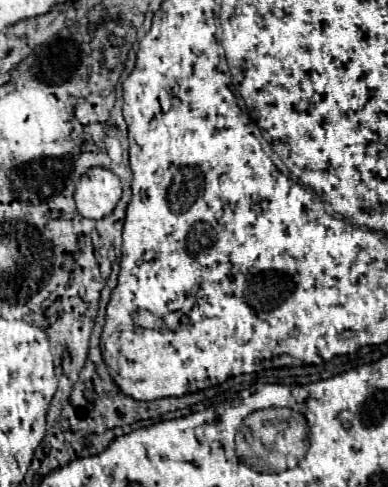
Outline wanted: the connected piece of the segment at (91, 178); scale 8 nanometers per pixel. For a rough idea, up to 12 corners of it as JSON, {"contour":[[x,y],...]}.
{"contour":[[89,168],[75,190],[83,218],[101,220],[121,200],[121,180]]}

